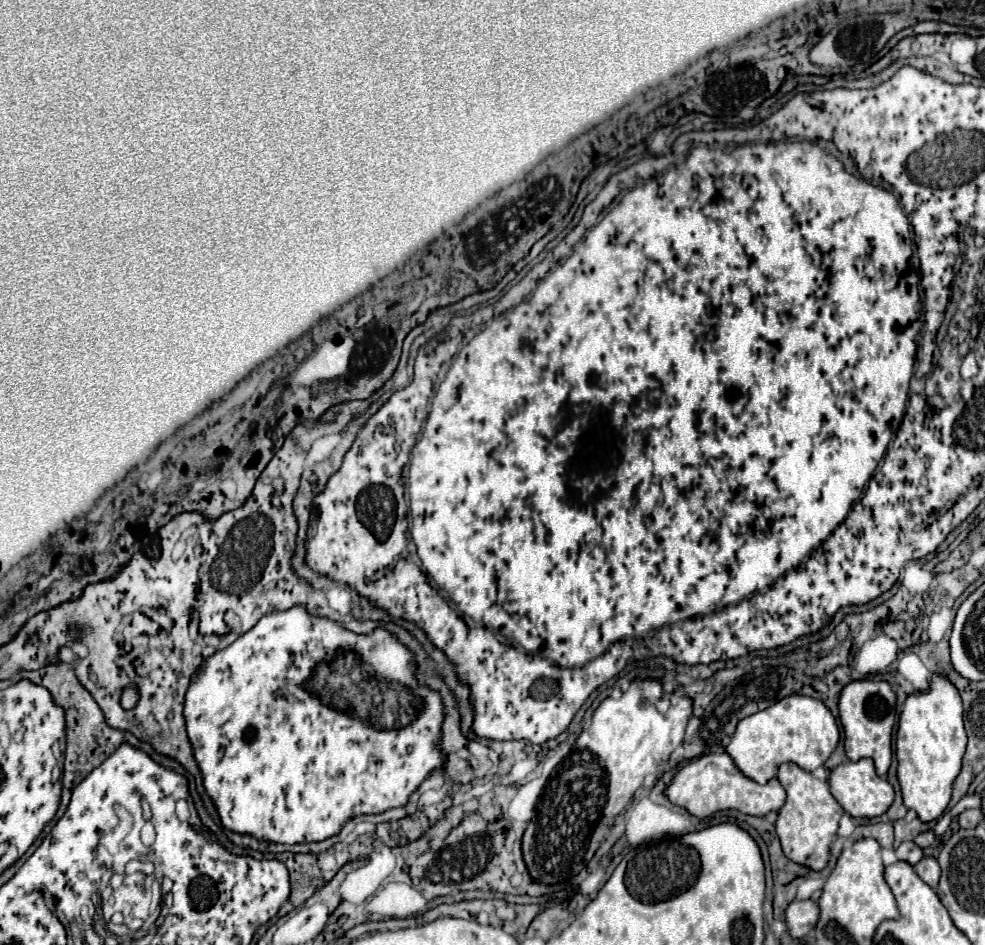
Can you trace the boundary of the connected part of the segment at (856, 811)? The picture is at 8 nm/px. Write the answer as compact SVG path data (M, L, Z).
M860 759L858 763L852 763L852 761L846 761L842 765L838 765L832 773L830 773L830 789L832 789L832 795L836 797L836 801L842 805L842 809L852 815L852 817L866 817L866 819L872 819L872 817L878 817L882 813L888 811L888 807L892 805L894 801L894 787L886 781L886 779L880 779L876 775L876 769L874 769L874 763L870 759Z

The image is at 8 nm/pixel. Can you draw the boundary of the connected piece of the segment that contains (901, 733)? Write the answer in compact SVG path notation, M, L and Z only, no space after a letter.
M942 675L930 683L930 691L906 699L898 721L896 757L898 781L906 809L914 809L922 823L936 821L948 807L952 783L962 769L966 751L966 729L962 721L962 699L956 687Z

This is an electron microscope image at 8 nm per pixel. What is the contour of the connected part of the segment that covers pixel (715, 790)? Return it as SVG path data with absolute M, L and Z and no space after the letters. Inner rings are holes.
M714 753L714 755L702 755L694 761L690 761L688 765L684 765L674 781L670 783L670 787L666 789L666 797L674 803L684 807L690 815L694 817L710 817L712 813L718 811L726 811L726 809L736 809L740 813L746 815L754 815L754 817L764 817L770 811L778 811L784 801L784 787L780 785L778 779L770 779L768 783L760 785L752 779L748 779L732 761L732 757L728 753Z

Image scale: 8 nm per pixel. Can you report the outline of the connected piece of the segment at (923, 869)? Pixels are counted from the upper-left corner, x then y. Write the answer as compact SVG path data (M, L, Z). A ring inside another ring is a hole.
M924 857L924 859L914 867L914 871L916 871L916 875L918 875L926 885L930 885L932 889L938 887L938 881L940 881L940 865L938 865L936 859Z

